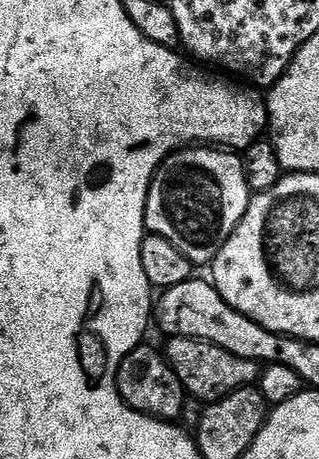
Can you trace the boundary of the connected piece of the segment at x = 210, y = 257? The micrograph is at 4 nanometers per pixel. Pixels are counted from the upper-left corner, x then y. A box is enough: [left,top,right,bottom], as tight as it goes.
[145,145,252,265]

